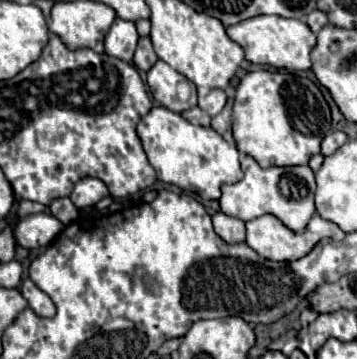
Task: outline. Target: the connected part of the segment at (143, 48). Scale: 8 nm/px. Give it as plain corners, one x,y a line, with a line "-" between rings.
140,37
138,41
138,49
136,49
136,55
134,55
134,65
142,71
148,71
154,63
156,63
156,51
152,47
152,41
150,37

